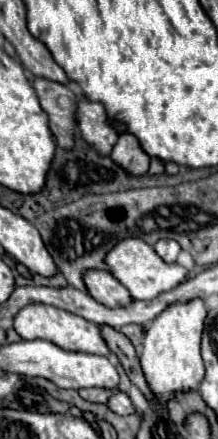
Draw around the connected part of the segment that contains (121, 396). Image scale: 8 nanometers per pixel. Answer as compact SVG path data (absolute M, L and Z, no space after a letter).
M115 391L115 395L111 395L111 399L107 401L107 407L111 407L111 411L115 411L117 415L131 415L135 411L129 397L121 391Z

